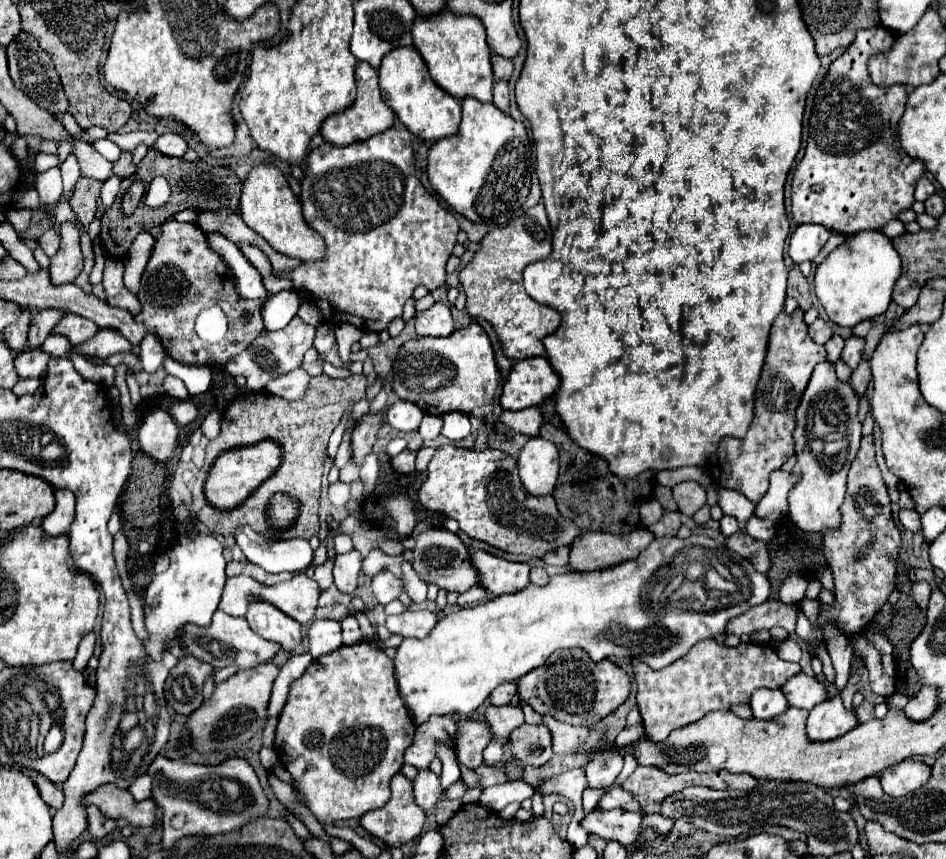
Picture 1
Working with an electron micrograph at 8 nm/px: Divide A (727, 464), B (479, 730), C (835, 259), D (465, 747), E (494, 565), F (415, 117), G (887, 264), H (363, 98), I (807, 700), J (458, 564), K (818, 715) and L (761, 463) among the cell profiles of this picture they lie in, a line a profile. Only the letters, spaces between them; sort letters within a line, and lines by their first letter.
A L
B D
C G
E
F
H
I
J
K

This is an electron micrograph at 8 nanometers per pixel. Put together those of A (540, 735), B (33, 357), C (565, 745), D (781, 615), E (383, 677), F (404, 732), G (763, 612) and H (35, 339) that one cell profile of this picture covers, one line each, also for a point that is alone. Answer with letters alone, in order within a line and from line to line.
A
B
C
D G
E F
H

